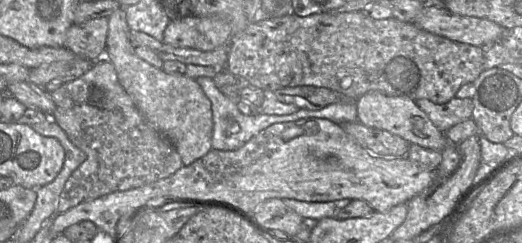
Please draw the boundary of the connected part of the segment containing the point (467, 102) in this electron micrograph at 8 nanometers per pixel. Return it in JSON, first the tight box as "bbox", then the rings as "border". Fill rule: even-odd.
{"bbox":[415,97,474,133],"border":[[[454,97],[444,104],[435,104],[427,99],[419,99],[415,103],[443,133],[473,116],[474,105],[471,98]]]}

